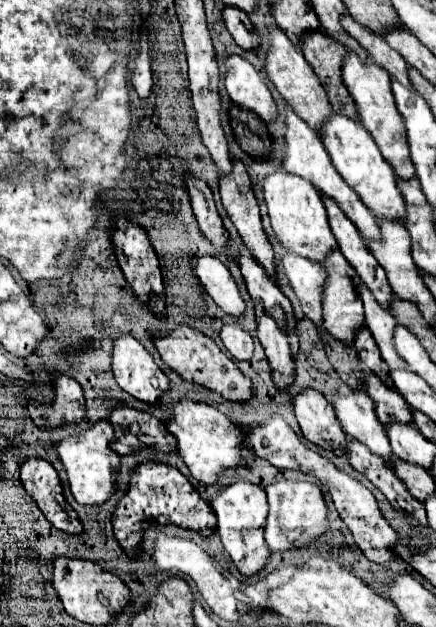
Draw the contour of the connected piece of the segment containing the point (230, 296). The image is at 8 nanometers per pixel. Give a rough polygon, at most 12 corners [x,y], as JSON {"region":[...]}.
{"region":[[201,256],[197,276],[215,304],[241,318],[245,302],[227,266]]}

